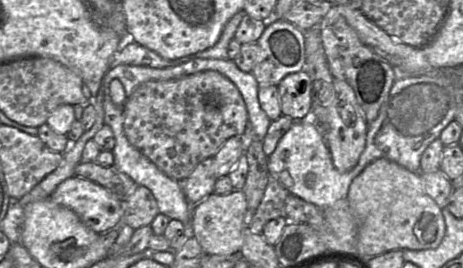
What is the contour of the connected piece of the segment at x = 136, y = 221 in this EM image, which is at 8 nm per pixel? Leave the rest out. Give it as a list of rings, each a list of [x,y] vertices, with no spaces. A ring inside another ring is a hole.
[[[137,186],[135,192],[121,202],[121,208],[121,221],[133,229],[150,225],[160,213],[153,194],[144,186]]]

